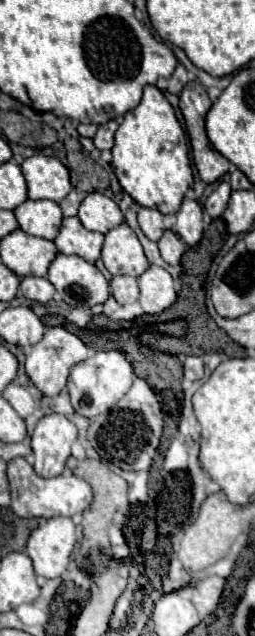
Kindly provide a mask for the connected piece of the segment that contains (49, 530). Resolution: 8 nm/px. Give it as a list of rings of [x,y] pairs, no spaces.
[[[53,517],[39,523],[27,541],[27,555],[41,577],[61,577],[77,543],[77,529],[69,517]]]

